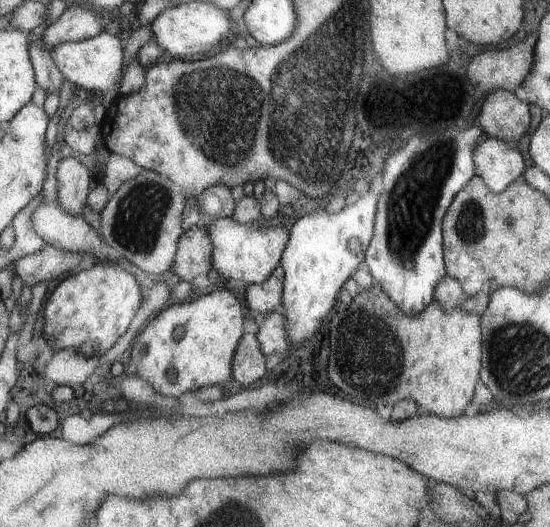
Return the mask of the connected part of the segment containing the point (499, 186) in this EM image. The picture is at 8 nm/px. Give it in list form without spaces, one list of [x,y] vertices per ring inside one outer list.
[[[492,136],[480,139],[474,149],[473,161],[475,166],[475,174],[481,177],[487,188],[495,194],[504,191],[514,181],[518,179],[524,169],[524,161],[520,157],[518,151],[514,151],[510,144],[505,141],[493,138]]]

